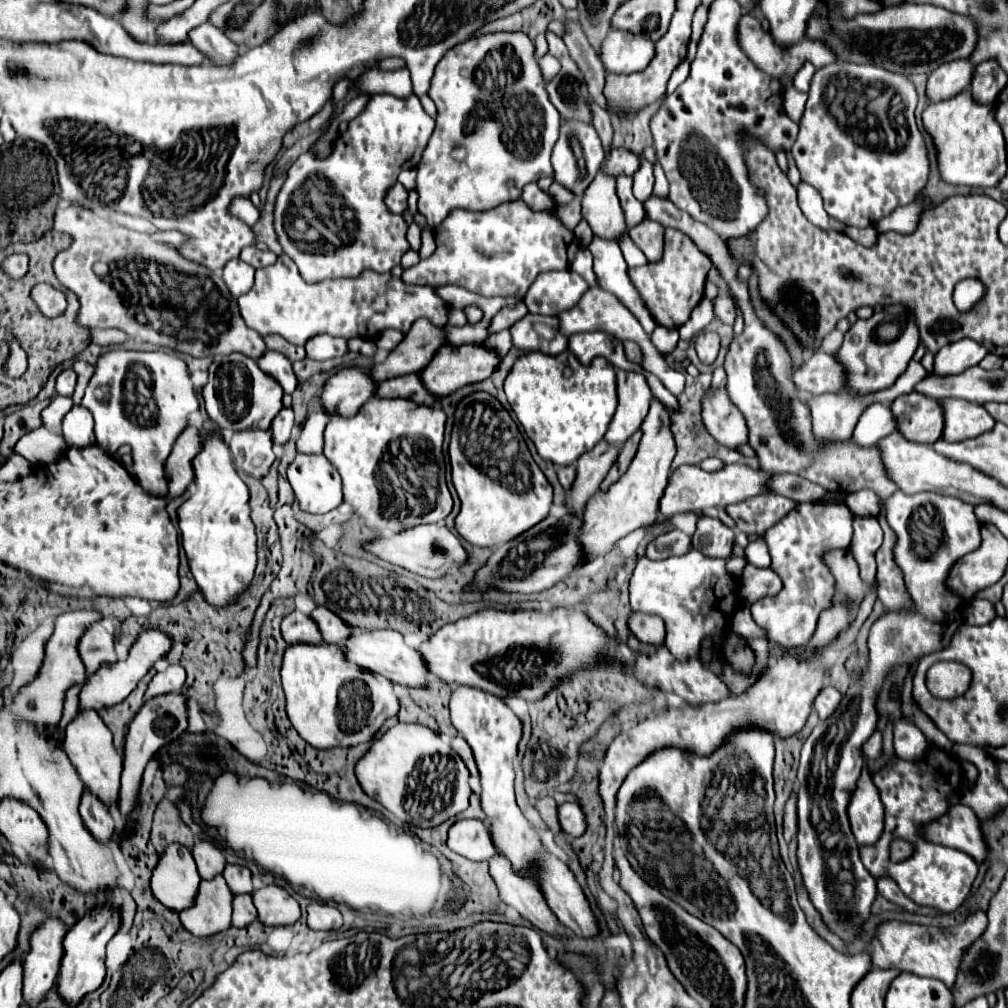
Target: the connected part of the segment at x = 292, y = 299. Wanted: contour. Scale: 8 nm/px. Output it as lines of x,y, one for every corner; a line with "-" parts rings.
280,255
274,265
256,269
256,281
252,289
246,295
238,297
240,313
246,321
246,325
254,331
264,335
282,335
290,343
306,345
308,339
316,335
328,333
330,337
364,337
364,339
376,339
384,329
398,329
402,333
410,331
416,319
428,319
436,327
444,327
448,323
448,305
442,301
442,297
436,293
430,285
408,285
400,277
394,277
392,273
376,273
376,271
362,271
356,277
348,279
328,279
320,283
304,283
304,279
298,275
296,265
288,255

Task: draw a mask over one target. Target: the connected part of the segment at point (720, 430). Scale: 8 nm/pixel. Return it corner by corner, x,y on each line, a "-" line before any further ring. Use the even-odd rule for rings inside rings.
724,367
714,369
712,385
710,385
708,393
704,393
704,397
702,397
702,421
708,429
708,433
714,435
714,439
726,447
738,449
740,445
748,443
748,425
744,423
744,415
740,415
740,411
736,411
736,407
732,407
732,401
728,399
728,393
726,393
726,371
724,371

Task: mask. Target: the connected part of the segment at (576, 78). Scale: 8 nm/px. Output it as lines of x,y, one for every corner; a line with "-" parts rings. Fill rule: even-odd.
546,31
546,41
550,45
550,55
554,55
562,63
560,77
554,77
548,83
550,101
560,111
560,117
590,121
592,119
590,109
588,109
590,95
588,95
586,83
584,83
576,63
568,55
564,41
558,35
554,35
552,31

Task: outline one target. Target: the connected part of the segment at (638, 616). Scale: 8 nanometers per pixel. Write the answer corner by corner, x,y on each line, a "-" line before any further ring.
632,613
632,617
628,619
628,627
644,643
662,645
662,641
664,641
664,623
660,617
644,615
644,613

